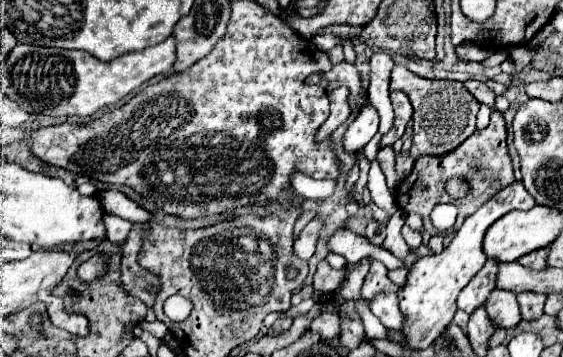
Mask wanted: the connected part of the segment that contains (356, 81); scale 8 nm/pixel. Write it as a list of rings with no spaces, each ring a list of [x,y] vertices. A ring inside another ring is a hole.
[[[346,60],[332,66],[332,70],[328,72],[320,72],[320,74],[312,74],[310,80],[306,78],[306,83],[317,84],[318,80],[324,90],[329,91],[336,87],[348,86],[350,88],[350,108],[356,108],[356,106],[362,106],[364,98],[362,98],[362,88],[360,88],[360,76],[358,76],[358,70],[356,66],[348,64]]]

